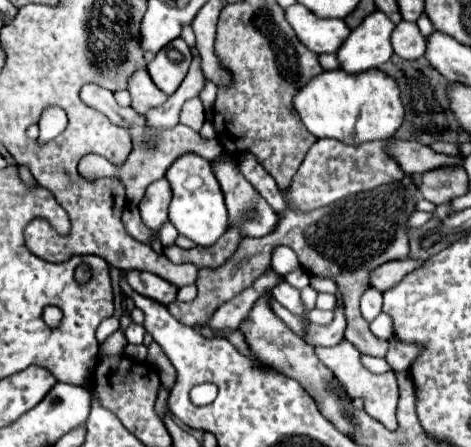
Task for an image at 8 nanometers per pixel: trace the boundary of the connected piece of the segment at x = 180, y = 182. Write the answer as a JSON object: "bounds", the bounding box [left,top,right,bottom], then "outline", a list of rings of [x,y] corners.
{"bounds":[166,154,228,246],"outline":[[[186,154],[180,156],[166,172],[166,178],[172,186],[172,202],[170,202],[170,222],[176,230],[196,242],[198,246],[212,246],[228,228],[228,212],[224,206],[224,196],[220,184],[210,170],[210,162],[196,156]]]}

